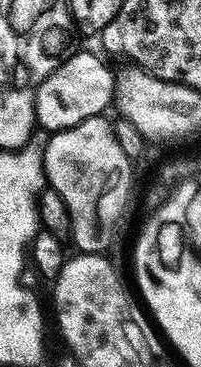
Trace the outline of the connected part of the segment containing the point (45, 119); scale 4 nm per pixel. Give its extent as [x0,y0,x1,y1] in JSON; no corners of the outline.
[34,51,115,132]

